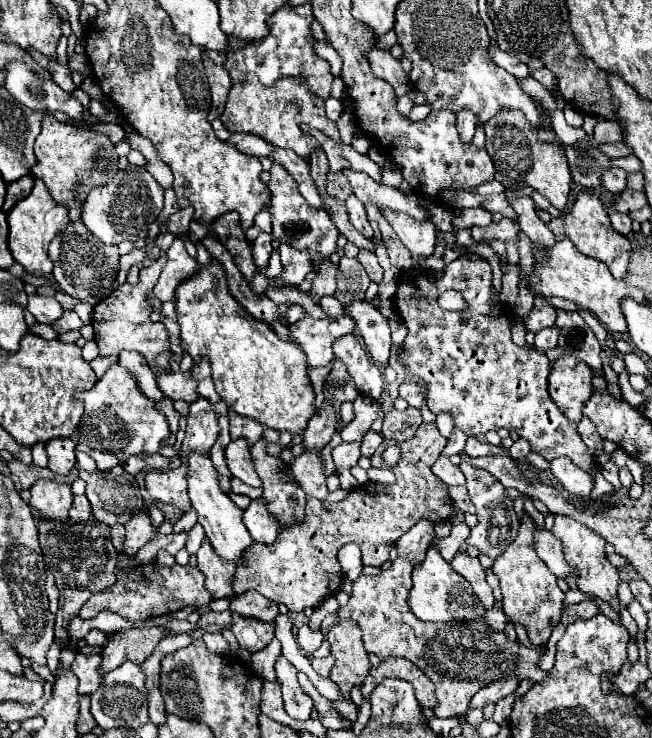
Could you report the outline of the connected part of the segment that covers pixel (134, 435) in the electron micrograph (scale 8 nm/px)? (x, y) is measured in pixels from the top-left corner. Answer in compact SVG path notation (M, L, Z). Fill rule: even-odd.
M113 363L105 371L105 375L95 383L95 387L91 387L89 391L79 391L77 399L81 399L85 403L85 413L83 413L83 419L79 423L79 431L75 431L75 435L73 435L77 439L77 443L89 445L91 449L117 453L117 457L121 461L125 461L127 457L137 455L137 453L157 453L161 447L161 439L169 437L169 433L171 433L165 415L155 407L157 401L153 401L141 393L135 377L121 363Z

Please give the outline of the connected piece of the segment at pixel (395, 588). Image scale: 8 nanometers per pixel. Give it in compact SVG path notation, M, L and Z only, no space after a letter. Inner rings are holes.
M397 557L395 569L383 571L379 575L361 573L353 581L349 603L338 610L337 617L355 619L359 623L367 653L375 653L379 659L385 659L389 655L405 657L413 661L435 683L435 717L463 715L469 709L471 697L479 691L479 687L507 675L533 679L535 683L547 677L547 673L537 667L537 651L523 647L519 641L507 641L503 633L489 631L483 625L483 619L465 623L423 623L421 619L415 619L415 615L411 615L411 609L407 607L411 571L411 561Z

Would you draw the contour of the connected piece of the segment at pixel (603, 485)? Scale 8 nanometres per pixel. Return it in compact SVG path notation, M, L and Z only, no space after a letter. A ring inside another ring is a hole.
M597 466L594 467L594 479L595 487L589 495L591 501L595 501L603 494L614 490L614 487L602 476Z

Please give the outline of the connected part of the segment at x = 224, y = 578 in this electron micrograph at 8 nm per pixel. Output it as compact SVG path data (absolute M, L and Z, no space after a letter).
M203 539L199 551L197 551L197 561L199 561L199 569L207 575L205 587L213 593L213 597L233 597L231 591L231 579L235 573L235 565L233 563L223 563L223 559L219 559L219 555L215 555L215 549L207 543L207 539Z

